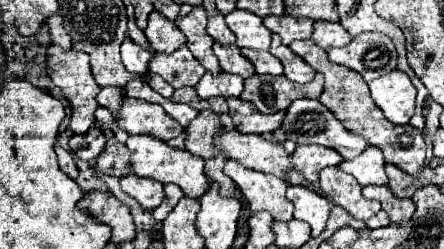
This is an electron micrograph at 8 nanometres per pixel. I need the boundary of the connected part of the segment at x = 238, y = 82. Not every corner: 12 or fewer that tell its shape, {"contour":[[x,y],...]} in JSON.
{"contour":[[206,72],[196,84],[202,100],[240,96],[244,80],[236,74]]}

